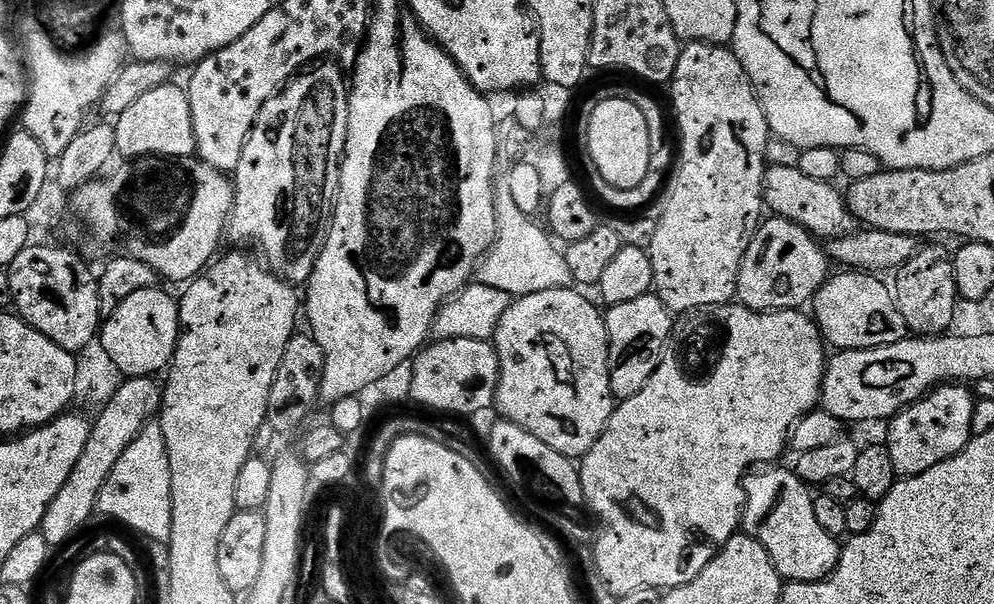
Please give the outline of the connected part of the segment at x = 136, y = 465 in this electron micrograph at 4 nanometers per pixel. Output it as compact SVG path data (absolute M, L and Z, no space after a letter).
M159 423L147 424L126 446L122 458L108 476L98 505L99 515L113 516L128 528L141 532L144 538L167 538L172 525L172 495L170 494L170 462L166 454L166 438L162 438Z

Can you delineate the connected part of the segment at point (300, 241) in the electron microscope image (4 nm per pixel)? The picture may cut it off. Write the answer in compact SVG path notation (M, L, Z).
M336 62L317 63L315 66L293 76L277 95L271 96L265 102L254 122L252 133L248 135L248 141L244 143L242 158L238 158L238 166L234 173L236 193L232 203L232 215L226 229L227 235L229 237L233 236L240 243L237 245L240 246L257 244L264 251L265 257L263 256L263 259L266 261L267 267L275 272L280 279L288 281L293 286L307 285L312 276L316 260L320 257L320 251L328 237L328 226L332 222L332 210L336 206L336 191L340 189L340 163L344 161L344 147L346 146L346 134L348 133L348 89L350 84L346 79L346 72L343 72L339 67L343 68Z

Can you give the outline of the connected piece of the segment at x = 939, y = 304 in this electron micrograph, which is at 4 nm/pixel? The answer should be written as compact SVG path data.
M940 242L925 243L928 244L925 248L924 245L917 247L916 252L911 258L895 273L896 284L894 283L894 295L896 305L906 322L909 333L915 334L920 338L925 336L939 336L947 333L953 327L954 308L958 299L956 283L954 282L953 253L951 251L947 252L942 245L936 243Z

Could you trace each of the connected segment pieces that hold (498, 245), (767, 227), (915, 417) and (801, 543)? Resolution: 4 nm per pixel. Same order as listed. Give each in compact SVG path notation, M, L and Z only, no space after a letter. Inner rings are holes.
M506 182L496 185L496 240L480 261L474 276L479 283L494 286L513 298L536 294L538 290L573 287L570 266L558 247L557 241L543 227L536 225L533 217L522 214L510 194Z
M768 219L761 223L744 255L736 287L739 303L745 308L753 308L756 312L774 312L778 308L803 309L815 297L816 291L827 282L830 275L830 257L821 241L802 226L789 220Z
M949 382L932 389L921 400L892 417L887 425L886 446L890 450L897 477L926 474L926 470L938 466L938 462L946 462L957 456L972 440L976 401L977 397L971 387L960 382Z
M768 466L755 476L755 474L749 475L746 480L746 495L744 497L744 519L742 521L742 528L747 535L756 537L756 541L766 550L766 554L770 554L770 558L774 562L774 566L778 570L778 574L785 581L795 582L798 584L812 584L816 580L824 580L828 576L831 576L837 566L840 565L840 549L842 547L841 541L835 536L826 534L826 530L822 530L822 526L818 523L818 517L814 514L814 492L809 485L805 484L795 471L791 467L788 468L776 468L780 466Z

